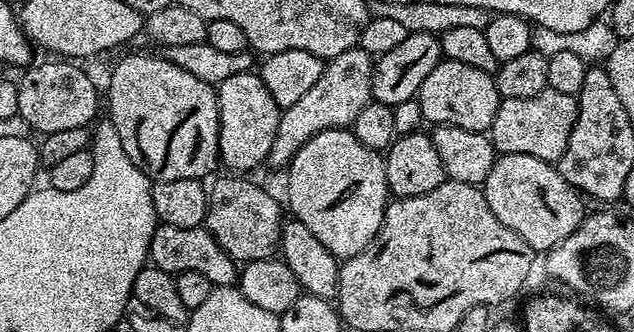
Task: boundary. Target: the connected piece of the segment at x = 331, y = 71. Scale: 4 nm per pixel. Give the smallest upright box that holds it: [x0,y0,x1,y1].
[268,47,375,168]

